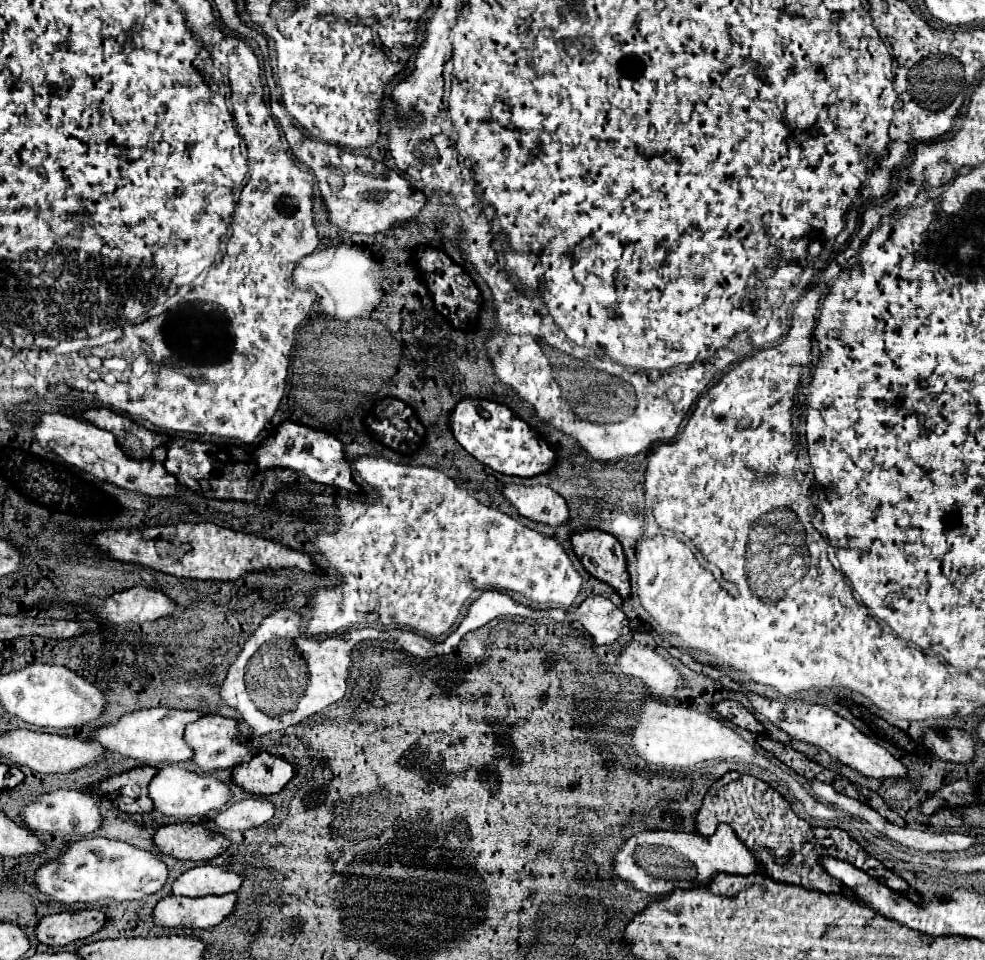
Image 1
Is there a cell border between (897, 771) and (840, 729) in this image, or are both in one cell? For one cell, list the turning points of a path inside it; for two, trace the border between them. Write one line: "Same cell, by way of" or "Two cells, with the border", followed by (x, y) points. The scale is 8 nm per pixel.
Same cell, by way of (869, 755)

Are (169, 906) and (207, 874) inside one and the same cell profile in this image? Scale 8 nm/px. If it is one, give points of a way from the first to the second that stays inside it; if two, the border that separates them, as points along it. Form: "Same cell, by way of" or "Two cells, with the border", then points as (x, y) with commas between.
Two cells, with the border (172, 894), (174, 894), (175, 896), (186, 896), (196, 898), (205, 897), (206, 895), (226, 895), (226, 893), (236, 892)

